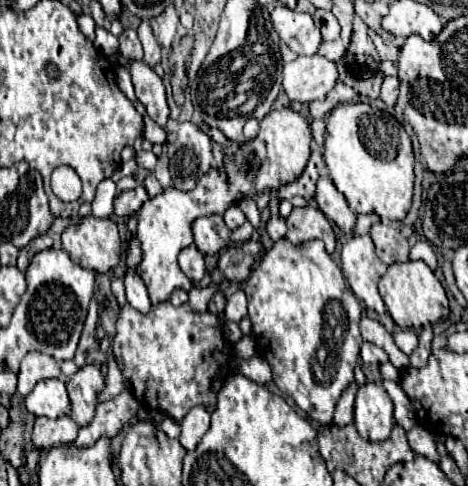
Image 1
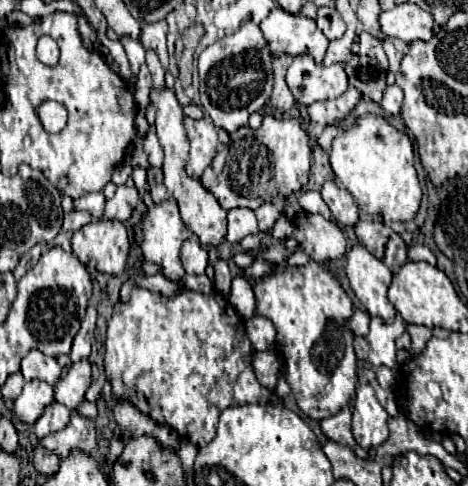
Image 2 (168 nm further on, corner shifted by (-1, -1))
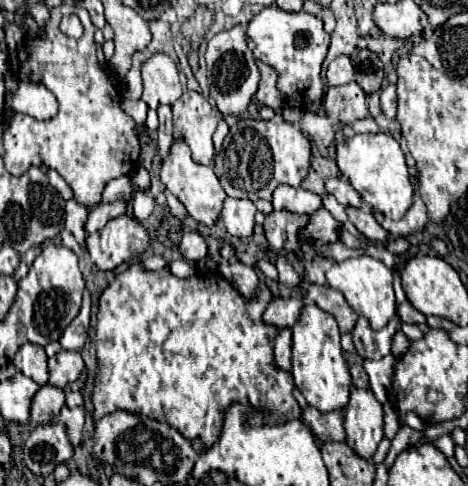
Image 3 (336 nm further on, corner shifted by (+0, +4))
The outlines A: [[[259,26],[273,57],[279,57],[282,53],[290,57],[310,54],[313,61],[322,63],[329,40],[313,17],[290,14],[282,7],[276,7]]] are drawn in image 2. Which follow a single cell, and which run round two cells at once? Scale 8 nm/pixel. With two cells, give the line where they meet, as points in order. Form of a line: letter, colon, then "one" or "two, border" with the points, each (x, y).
A: one

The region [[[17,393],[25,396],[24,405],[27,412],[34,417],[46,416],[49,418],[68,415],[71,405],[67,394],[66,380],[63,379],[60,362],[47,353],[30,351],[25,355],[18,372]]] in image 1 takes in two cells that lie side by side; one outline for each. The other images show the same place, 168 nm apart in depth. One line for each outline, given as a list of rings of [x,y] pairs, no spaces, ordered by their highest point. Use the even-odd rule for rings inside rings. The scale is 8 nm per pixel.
[[[30,351],[20,364],[16,392],[27,396],[39,381],[46,379],[63,379],[60,362],[47,353]]]
[[[46,379],[39,381],[24,399],[27,412],[34,417],[49,418],[68,415],[71,405],[67,394],[65,379]]]

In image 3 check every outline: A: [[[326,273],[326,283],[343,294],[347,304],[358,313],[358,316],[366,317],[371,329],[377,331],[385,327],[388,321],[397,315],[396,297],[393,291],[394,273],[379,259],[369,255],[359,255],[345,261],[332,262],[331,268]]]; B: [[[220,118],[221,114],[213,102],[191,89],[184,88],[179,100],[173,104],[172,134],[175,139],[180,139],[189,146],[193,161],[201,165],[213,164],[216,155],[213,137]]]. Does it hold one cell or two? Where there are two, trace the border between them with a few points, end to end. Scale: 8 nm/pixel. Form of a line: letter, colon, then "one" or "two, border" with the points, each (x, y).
A: one
B: one

